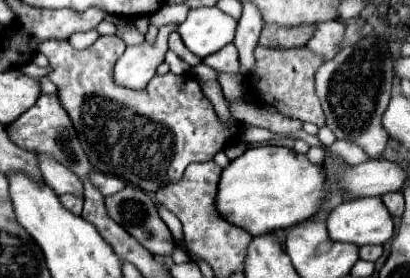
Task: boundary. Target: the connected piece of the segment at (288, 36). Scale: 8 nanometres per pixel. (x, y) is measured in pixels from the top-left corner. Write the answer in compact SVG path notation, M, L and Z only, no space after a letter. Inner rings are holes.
M265 23L259 45L265 47L301 47L307 45L315 31L315 25L295 25L295 27L281 27L273 23Z

